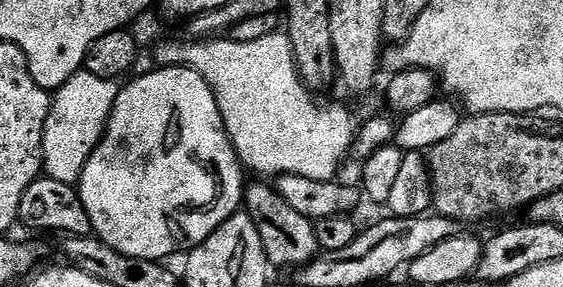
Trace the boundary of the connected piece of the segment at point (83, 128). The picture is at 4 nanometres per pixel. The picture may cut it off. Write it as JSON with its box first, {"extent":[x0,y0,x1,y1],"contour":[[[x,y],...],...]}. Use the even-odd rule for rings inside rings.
{"extent":[43,70,120,185],"contour":[[[80,70],[74,72],[54,93],[43,131],[43,172],[49,178],[78,185],[85,162],[89,162],[107,128],[120,87],[119,80],[97,78],[97,74]]]}

